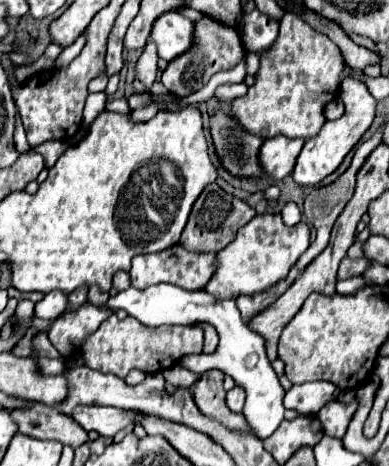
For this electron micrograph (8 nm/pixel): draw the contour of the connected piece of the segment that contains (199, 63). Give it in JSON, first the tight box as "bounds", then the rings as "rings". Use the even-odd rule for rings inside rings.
{"bounds":[161,16,245,96],"rings":[[[201,16],[199,20],[195,20],[191,48],[169,62],[169,66],[165,68],[161,76],[161,82],[165,84],[169,92],[177,96],[187,96],[187,94],[201,90],[213,74],[235,68],[243,60],[243,56],[245,56],[245,48],[243,48],[239,30],[235,26],[227,26],[211,16]]]}

